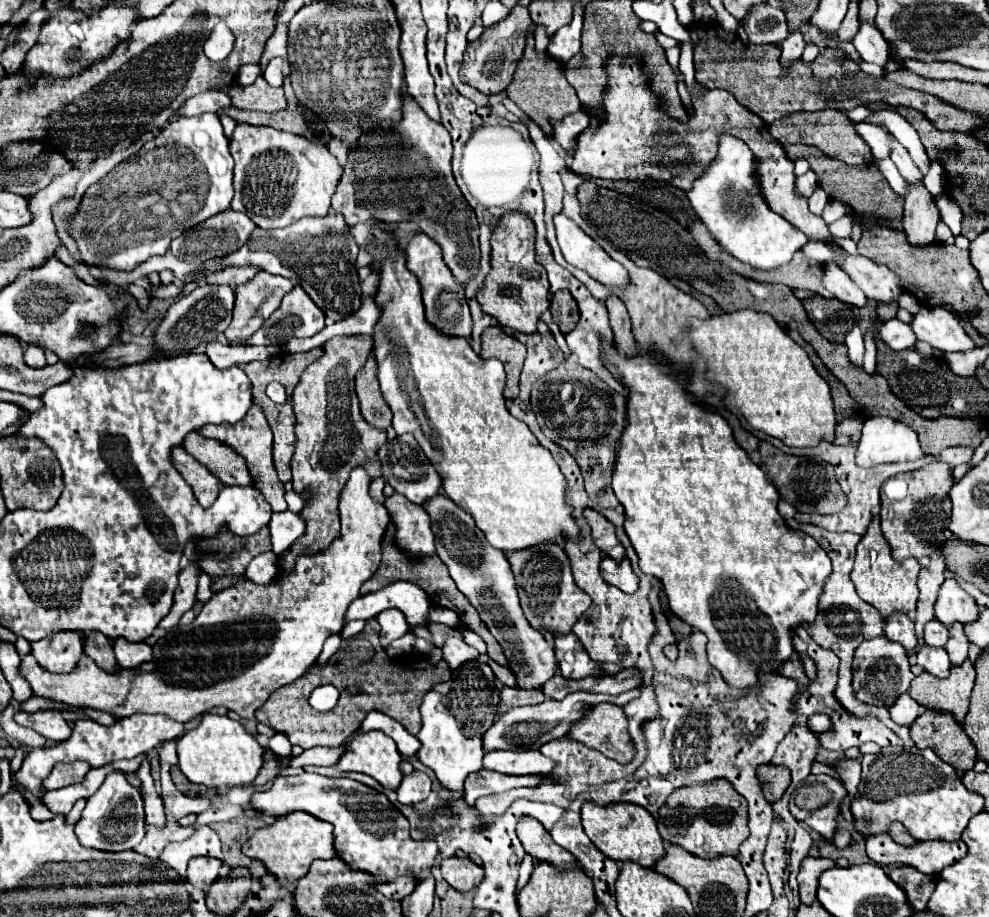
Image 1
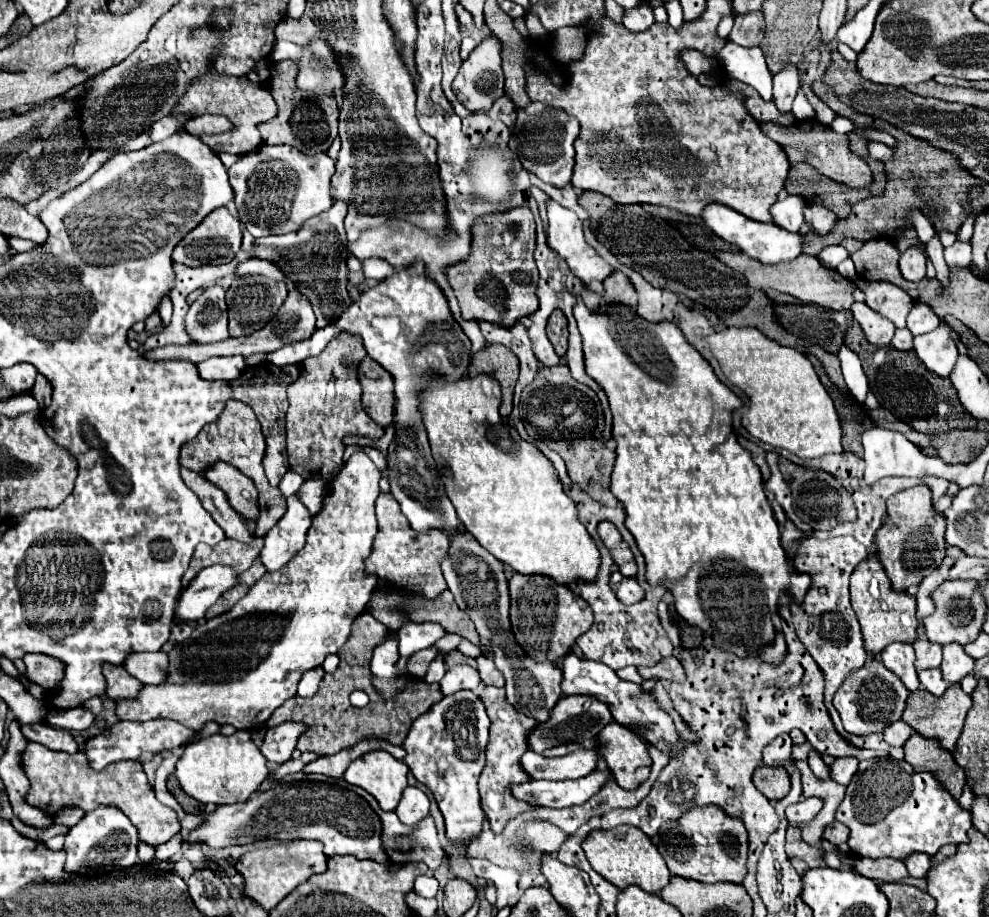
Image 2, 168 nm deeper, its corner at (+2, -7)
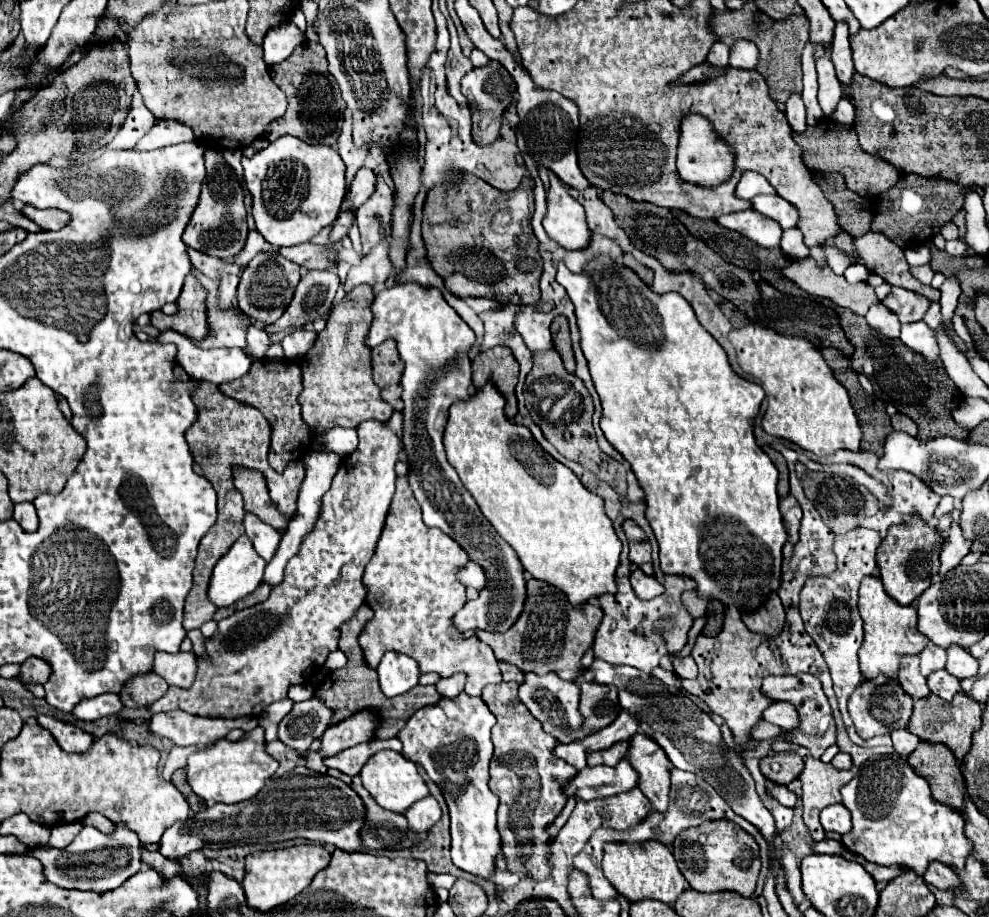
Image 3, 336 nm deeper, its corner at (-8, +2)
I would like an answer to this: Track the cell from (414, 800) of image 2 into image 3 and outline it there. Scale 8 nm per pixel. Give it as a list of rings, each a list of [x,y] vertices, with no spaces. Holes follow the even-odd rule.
[[[433,794],[417,800],[407,812],[405,812],[407,820],[409,820],[409,828],[413,828],[415,832],[423,832],[423,830],[431,830],[433,824],[441,818],[441,806],[435,800]]]

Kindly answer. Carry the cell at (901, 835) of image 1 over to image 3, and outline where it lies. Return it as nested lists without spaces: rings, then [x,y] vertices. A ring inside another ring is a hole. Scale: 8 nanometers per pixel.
[[[931,862],[929,868],[927,868],[927,872],[925,872],[925,876],[923,876],[923,880],[927,884],[933,884],[933,886],[941,888],[941,890],[949,890],[949,888],[953,888],[953,886],[959,884],[957,874],[949,866],[945,866],[941,862]]]

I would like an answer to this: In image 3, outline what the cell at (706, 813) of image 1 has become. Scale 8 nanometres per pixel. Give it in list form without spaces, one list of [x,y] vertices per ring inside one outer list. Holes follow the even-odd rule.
[[[707,820],[701,826],[687,828],[675,838],[671,850],[681,874],[697,892],[735,890],[745,896],[753,894],[755,880],[761,870],[759,846],[749,832],[745,832],[731,820]]]

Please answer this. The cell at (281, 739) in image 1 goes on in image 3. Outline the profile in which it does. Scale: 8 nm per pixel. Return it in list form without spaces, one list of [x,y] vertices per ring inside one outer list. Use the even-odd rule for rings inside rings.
[[[317,698],[297,702],[279,724],[279,740],[303,754],[309,750],[309,744],[315,738],[321,738],[321,734],[329,728],[331,714],[333,712]]]

